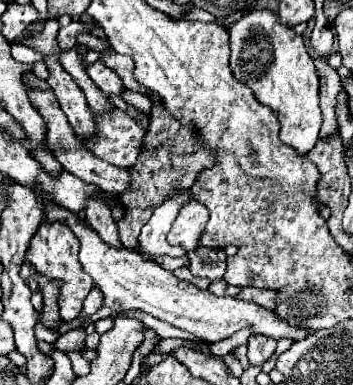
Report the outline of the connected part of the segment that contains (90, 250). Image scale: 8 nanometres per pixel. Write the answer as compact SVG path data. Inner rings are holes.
M42 202L42 204L44 204L44 214L48 220L60 220L60 222L68 224L70 230L78 236L80 264L92 276L92 280L102 290L102 294L106 296L104 306L81 326L84 329L89 324L95 323L97 317L104 319L106 316L112 316L118 310L136 308L136 310L144 310L144 312L168 322L180 330L186 330L208 344L220 342L242 328L250 328L252 334L264 334L274 340L288 338L292 342L304 340L310 334L310 328L294 328L292 324L286 324L286 320L282 320L274 310L266 310L258 304L250 304L246 300L238 300L232 296L218 298L210 290L198 290L192 282L176 278L174 272L162 268L158 262L142 260L142 256L136 250L128 250L128 248L118 250L118 248L104 244L94 230L86 228L80 222L80 218L76 214L68 212L66 208L58 208L56 204L50 204L50 202Z

